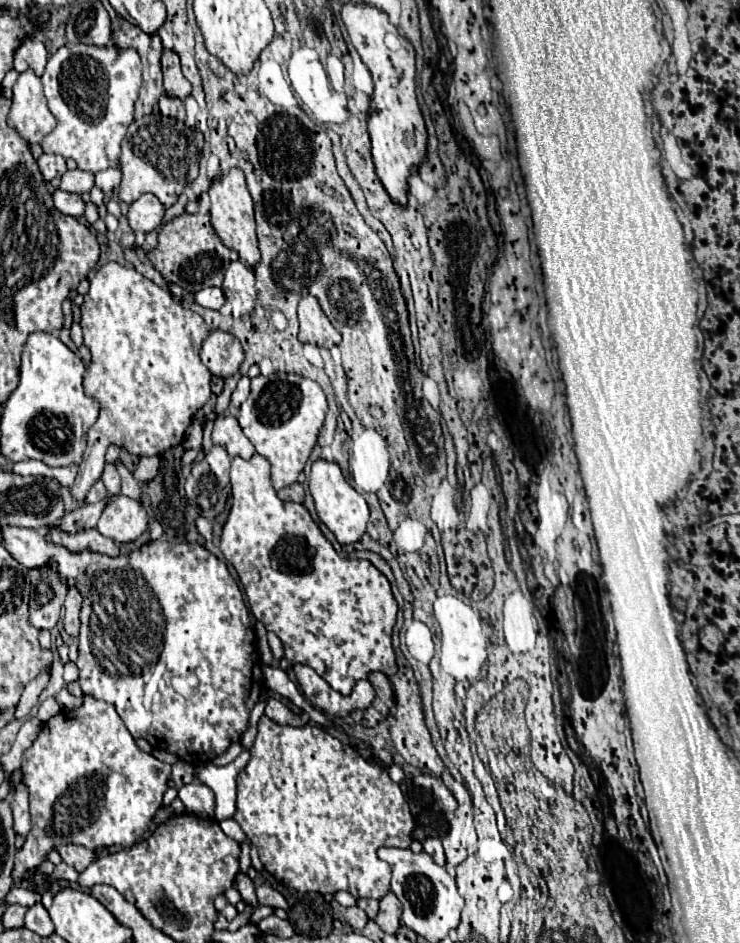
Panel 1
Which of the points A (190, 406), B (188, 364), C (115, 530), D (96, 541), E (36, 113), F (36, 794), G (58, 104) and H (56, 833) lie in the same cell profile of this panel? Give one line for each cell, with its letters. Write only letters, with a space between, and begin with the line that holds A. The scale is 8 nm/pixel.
A B
C
D
E
F H
G

